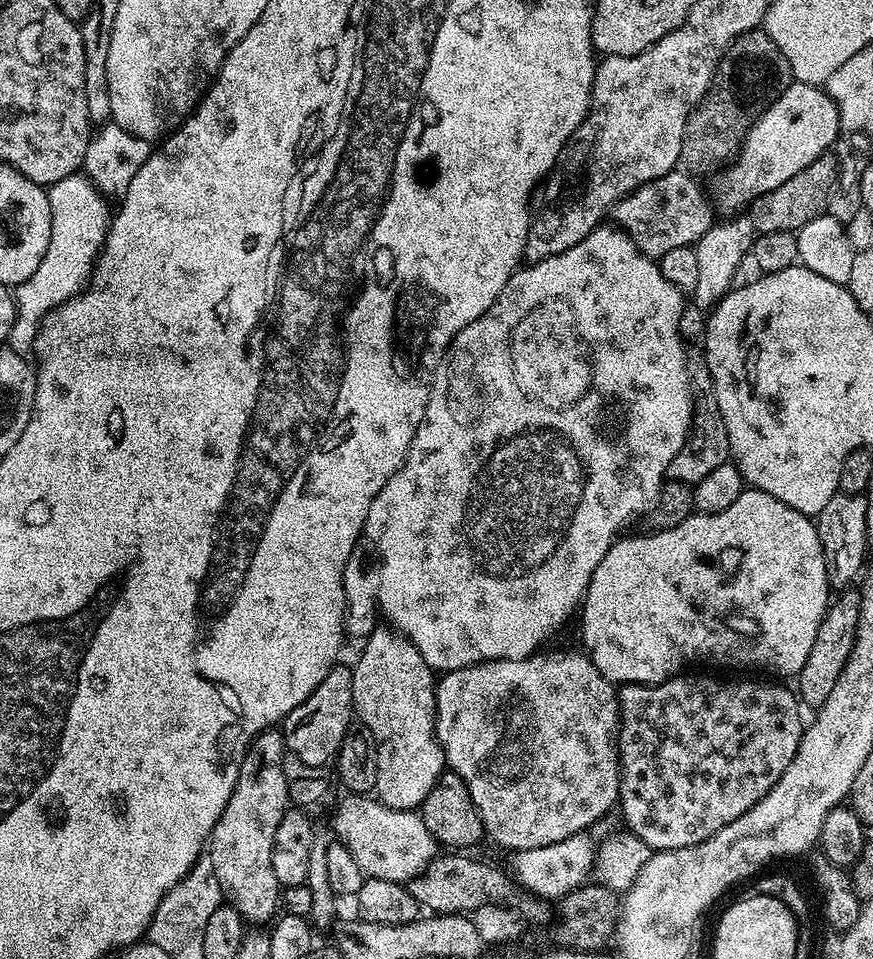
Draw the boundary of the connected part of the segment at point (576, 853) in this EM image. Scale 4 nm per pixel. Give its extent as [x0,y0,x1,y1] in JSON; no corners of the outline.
[510,832,597,902]

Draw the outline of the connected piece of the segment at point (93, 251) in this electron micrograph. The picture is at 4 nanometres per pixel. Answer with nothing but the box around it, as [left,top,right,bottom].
[7,174,110,354]

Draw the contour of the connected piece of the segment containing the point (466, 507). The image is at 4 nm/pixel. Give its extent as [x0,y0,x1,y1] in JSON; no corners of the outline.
[362,226,694,674]

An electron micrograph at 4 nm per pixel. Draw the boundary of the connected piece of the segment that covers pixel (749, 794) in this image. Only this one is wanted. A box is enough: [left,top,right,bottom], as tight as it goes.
[618,674,805,852]

